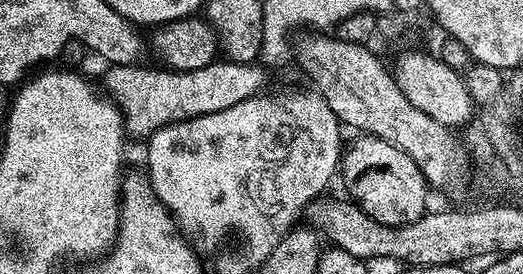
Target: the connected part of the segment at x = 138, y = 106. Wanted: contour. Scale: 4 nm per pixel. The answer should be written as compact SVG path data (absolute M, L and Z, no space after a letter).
M218 58L212 64L190 72L141 67L140 63L114 64L104 69L104 91L121 109L125 130L130 137L148 138L155 130L168 124L227 110L230 106L236 106L239 102L266 91L267 88L266 69L257 62L240 64L228 58Z

